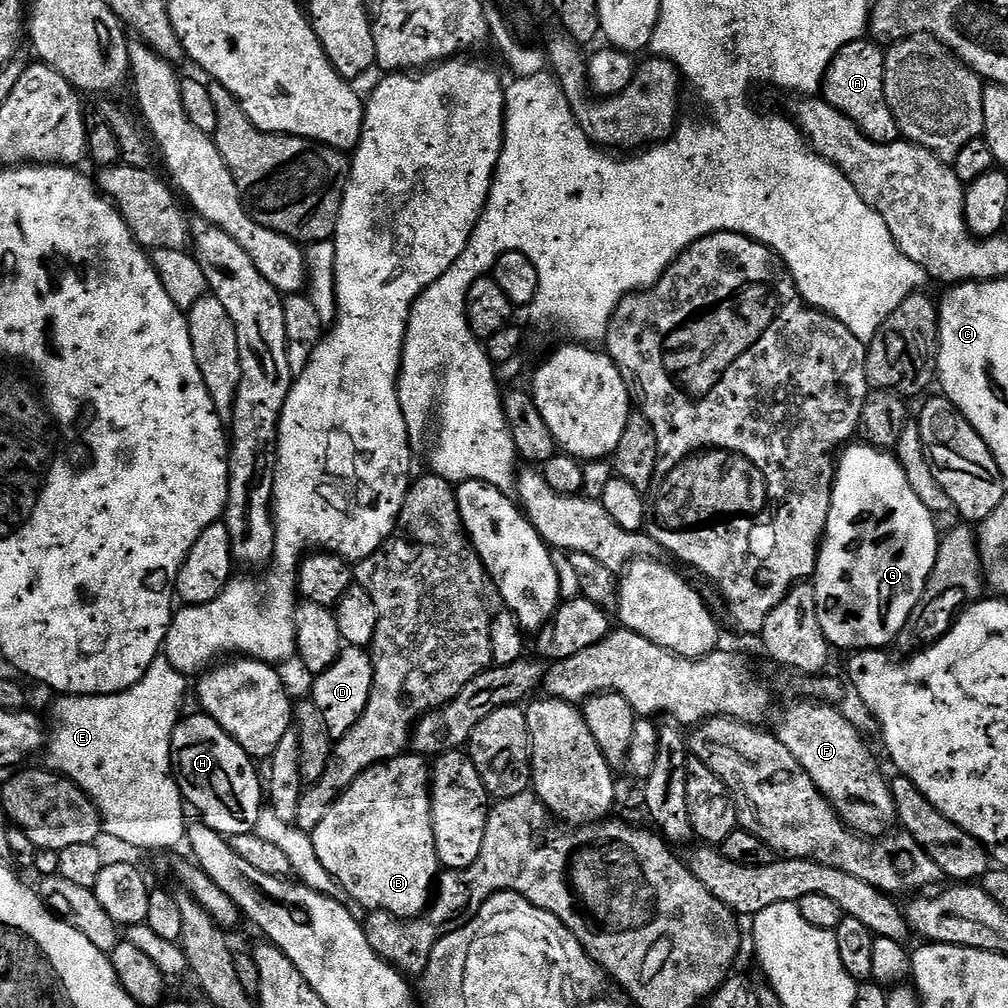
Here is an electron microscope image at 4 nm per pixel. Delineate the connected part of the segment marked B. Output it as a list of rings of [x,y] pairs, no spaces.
[[[415,754],[395,756],[393,760],[387,760],[376,764],[352,783],[344,793],[337,798],[334,806],[322,818],[322,823],[310,834],[314,844],[314,851],[336,883],[340,886],[343,895],[353,904],[361,904],[368,912],[385,912],[391,916],[397,916],[399,920],[415,920],[417,916],[424,915],[430,904],[430,897],[434,892],[434,885],[442,871],[442,865],[438,858],[438,850],[434,846],[434,826],[432,825],[432,789],[430,787],[430,764],[425,757]]]

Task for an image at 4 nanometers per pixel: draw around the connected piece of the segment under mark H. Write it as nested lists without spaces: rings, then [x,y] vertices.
[[[203,714],[185,715],[172,735],[172,766],[181,796],[200,811],[199,819],[203,823],[229,838],[254,832],[262,809],[262,776],[256,773],[257,765],[252,757],[242,750],[242,746],[238,746],[238,742],[234,742],[234,738],[230,738],[230,734],[226,734],[226,730],[222,730],[222,726],[218,726],[218,722]]]

